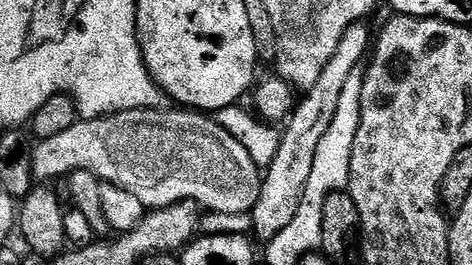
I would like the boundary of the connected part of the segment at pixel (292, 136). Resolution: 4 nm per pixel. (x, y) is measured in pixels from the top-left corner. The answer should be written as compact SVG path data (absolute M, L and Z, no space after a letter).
M367 21L355 22L346 28L334 56L330 56L330 62L326 68L322 68L318 80L314 80L311 88L295 103L295 109L283 123L284 135L276 146L276 155L268 171L267 168L263 171L261 195L251 210L255 237L260 237L264 244L271 243L272 238L278 236L278 232L282 232L290 220L294 220L298 204L302 204L302 192L306 192L306 180L310 180L310 168L314 165L314 155L318 153L318 143L322 141L322 136L326 136L326 128L330 128L334 121L334 112L338 108L338 99L342 96L346 80L350 72L361 69L373 45L374 34L368 31L368 25Z

